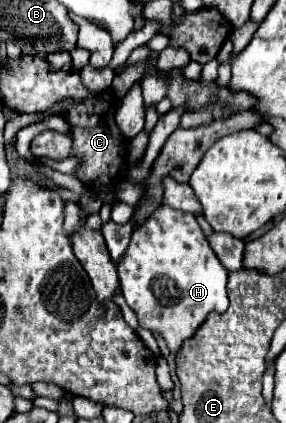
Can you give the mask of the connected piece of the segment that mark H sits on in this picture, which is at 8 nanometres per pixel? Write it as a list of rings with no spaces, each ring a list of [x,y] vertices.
[[[161,206],[159,210],[155,210],[151,218],[145,218],[145,222],[141,222],[133,230],[131,246],[127,246],[127,254],[123,254],[123,262],[117,262],[117,272],[121,280],[121,294],[125,296],[129,308],[137,314],[139,324],[151,332],[161,334],[161,338],[167,342],[171,352],[177,352],[183,340],[193,336],[193,332],[207,318],[209,312],[225,312],[229,306],[227,288],[225,288],[227,270],[211,250],[195,216],[181,210],[173,210],[169,206]]]

